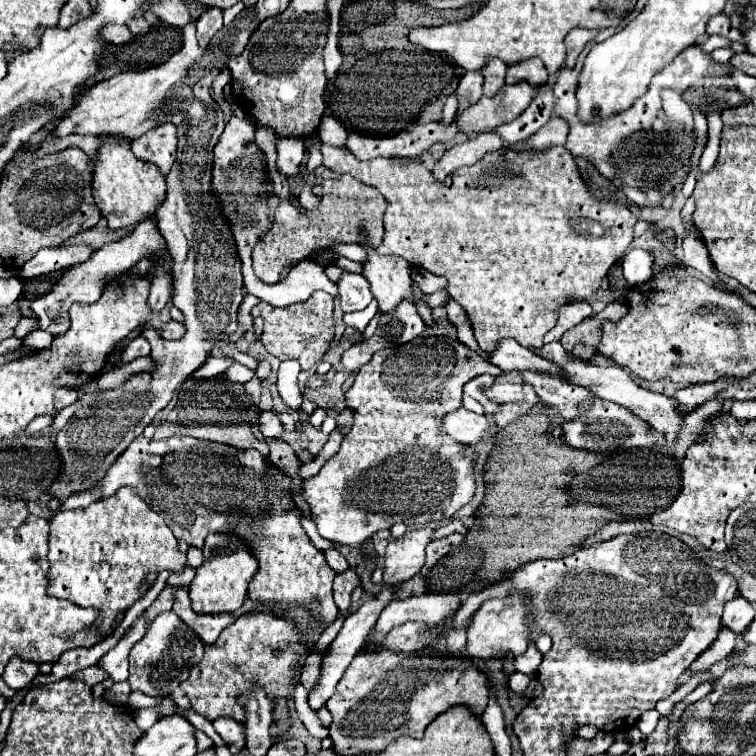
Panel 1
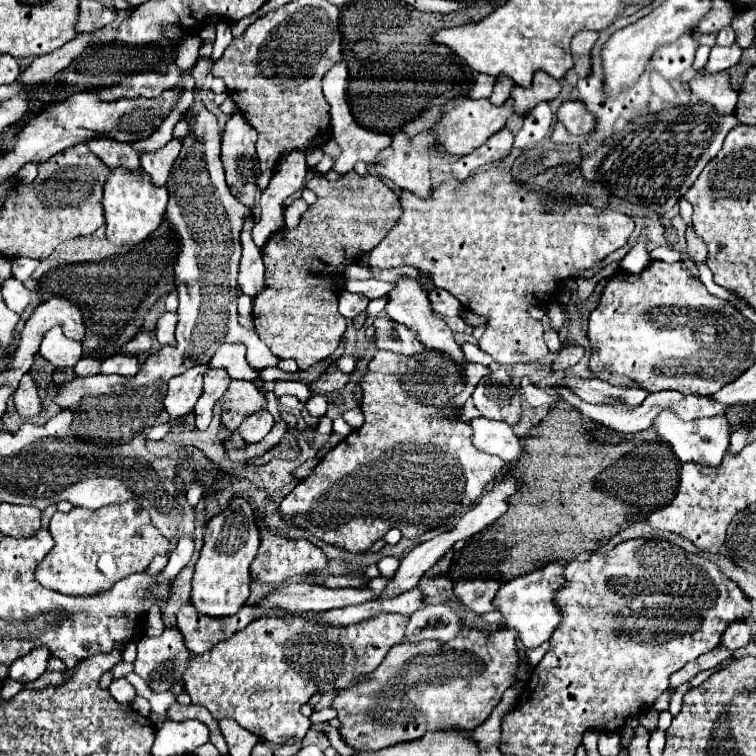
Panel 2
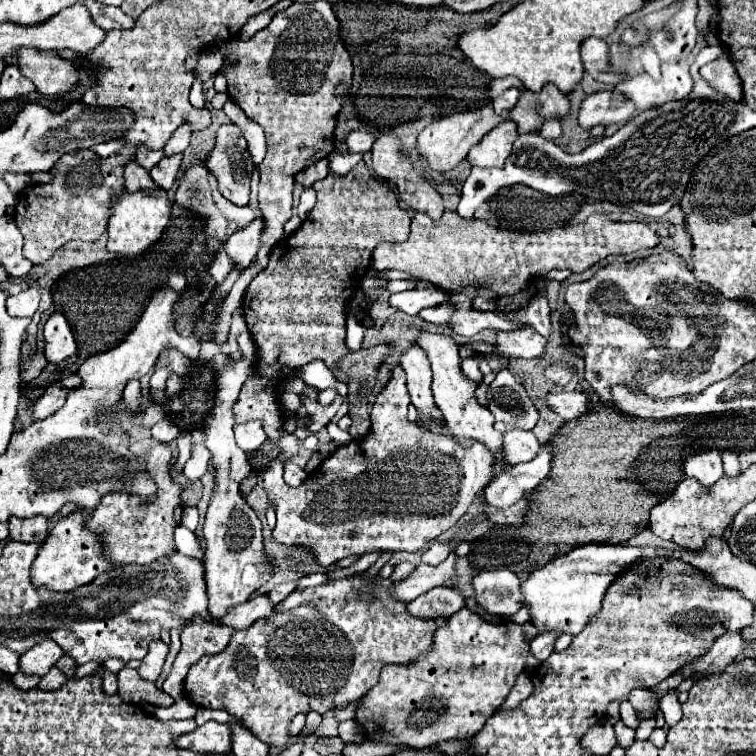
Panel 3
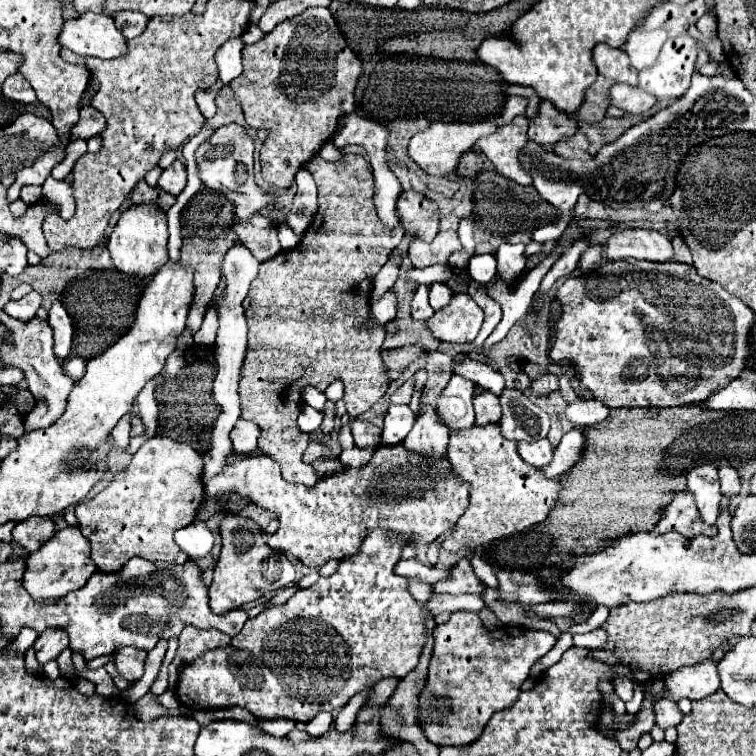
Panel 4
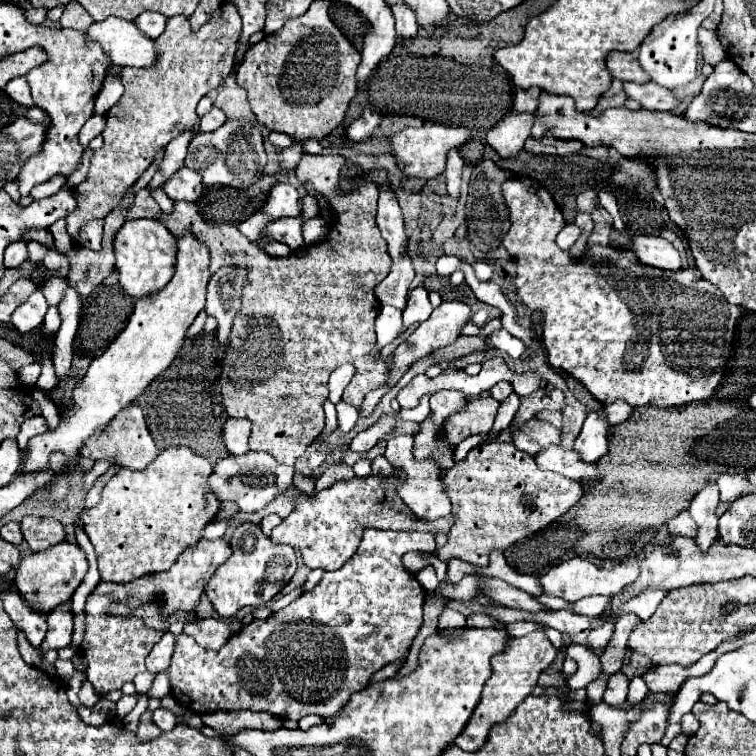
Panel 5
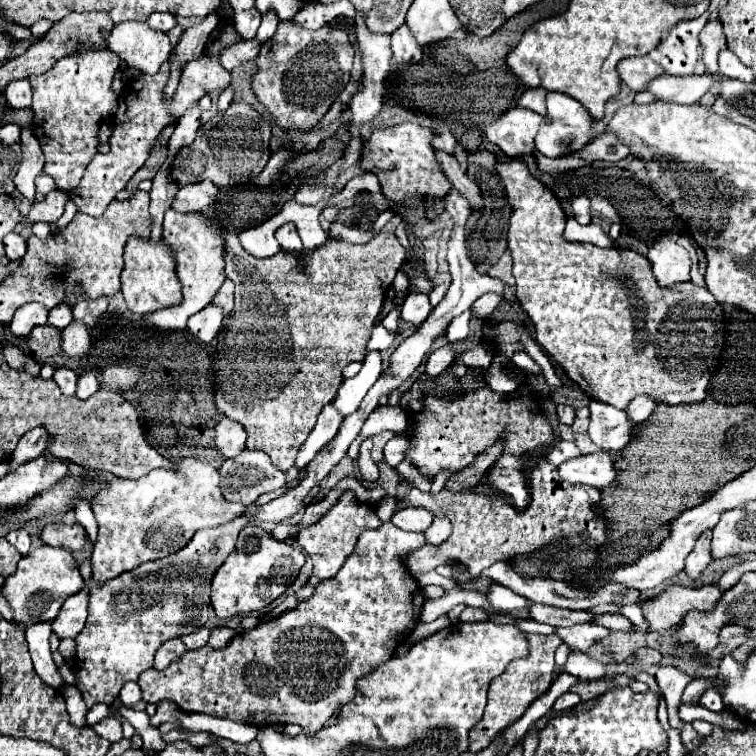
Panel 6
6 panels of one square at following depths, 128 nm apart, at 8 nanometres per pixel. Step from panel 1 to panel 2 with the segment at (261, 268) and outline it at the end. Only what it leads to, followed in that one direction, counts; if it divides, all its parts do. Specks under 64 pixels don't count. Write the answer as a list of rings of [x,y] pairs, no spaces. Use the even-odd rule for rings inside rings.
[[[354,170],[342,174],[338,180],[330,182],[324,176],[314,176],[308,180],[308,188],[318,194],[318,200],[308,206],[296,228],[282,228],[268,238],[264,244],[264,266],[266,266],[266,290],[254,298],[254,322],[258,338],[272,350],[278,358],[294,358],[298,368],[308,370],[316,362],[328,358],[336,348],[346,330],[346,318],[338,312],[338,294],[320,284],[320,278],[340,280],[348,264],[356,260],[360,250],[372,250],[388,230],[400,218],[398,196],[378,178],[378,176],[358,176]]]

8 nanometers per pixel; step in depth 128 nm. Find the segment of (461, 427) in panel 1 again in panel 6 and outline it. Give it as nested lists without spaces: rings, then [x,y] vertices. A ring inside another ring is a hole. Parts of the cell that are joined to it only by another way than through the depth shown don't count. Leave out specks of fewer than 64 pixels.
[[[608,452],[584,454],[578,458],[568,458],[558,466],[560,478],[572,484],[588,484],[594,488],[606,488],[614,482],[614,458]]]

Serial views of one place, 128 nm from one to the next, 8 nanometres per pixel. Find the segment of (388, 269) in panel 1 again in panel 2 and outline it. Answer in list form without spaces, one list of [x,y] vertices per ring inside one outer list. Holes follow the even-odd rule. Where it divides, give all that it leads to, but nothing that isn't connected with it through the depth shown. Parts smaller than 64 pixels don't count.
[[[402,276],[394,282],[394,288],[386,294],[388,298],[388,304],[384,306],[386,314],[396,320],[396,322],[402,322],[406,326],[410,326],[412,330],[418,332],[418,340],[426,346],[426,348],[432,348],[432,350],[440,350],[440,352],[446,352],[450,354],[450,358],[456,362],[456,364],[462,364],[464,362],[464,354],[460,350],[460,346],[454,342],[454,336],[452,336],[452,330],[448,328],[448,324],[436,316],[432,312],[432,306],[430,306],[430,300],[428,300],[428,292],[414,280],[414,278],[408,278],[408,276]]]

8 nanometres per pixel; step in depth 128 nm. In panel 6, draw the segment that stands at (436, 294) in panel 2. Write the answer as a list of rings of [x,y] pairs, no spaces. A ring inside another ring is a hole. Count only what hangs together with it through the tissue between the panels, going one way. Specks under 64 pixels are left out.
[[[412,292],[402,304],[402,316],[400,322],[406,326],[420,326],[432,312],[428,294],[422,292]],[[380,324],[374,326],[374,332],[372,332],[372,338],[370,338],[368,350],[386,350],[386,348],[390,348],[398,334],[400,334],[400,330],[388,332],[388,330],[386,330],[384,326],[380,326]]]

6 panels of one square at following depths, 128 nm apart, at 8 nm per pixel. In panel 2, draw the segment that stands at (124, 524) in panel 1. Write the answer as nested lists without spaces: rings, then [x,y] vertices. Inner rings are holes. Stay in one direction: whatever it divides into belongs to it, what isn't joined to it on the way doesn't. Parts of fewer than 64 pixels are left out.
[[[130,500],[124,504],[110,504],[110,506],[104,506],[100,510],[88,510],[88,508],[76,506],[66,514],[56,512],[50,520],[50,534],[52,534],[56,546],[38,566],[36,580],[44,588],[66,594],[66,596],[96,596],[100,592],[106,592],[120,578],[126,578],[126,576],[136,574],[136,572],[144,572],[156,556],[170,554],[168,538],[162,536],[162,532],[152,524],[150,514],[136,500]]]

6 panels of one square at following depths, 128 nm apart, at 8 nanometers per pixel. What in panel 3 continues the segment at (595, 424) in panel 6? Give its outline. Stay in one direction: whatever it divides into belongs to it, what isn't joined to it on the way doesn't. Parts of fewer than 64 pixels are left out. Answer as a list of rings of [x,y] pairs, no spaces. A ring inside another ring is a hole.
[[[542,446],[534,460],[504,468],[504,472],[486,486],[484,490],[486,504],[494,506],[496,510],[510,508],[510,504],[516,504],[516,500],[520,500],[524,492],[532,492],[540,484],[540,480],[546,478],[548,470],[550,470],[550,450],[548,446]]]

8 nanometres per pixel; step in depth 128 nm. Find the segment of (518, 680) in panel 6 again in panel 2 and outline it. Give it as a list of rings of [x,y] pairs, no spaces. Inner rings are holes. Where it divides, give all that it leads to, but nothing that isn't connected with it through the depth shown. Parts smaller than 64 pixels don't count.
[[[462,620],[461,632],[456,640],[447,643],[448,652],[442,652],[442,644],[434,640],[422,644],[396,644],[388,650],[382,664],[374,670],[372,676],[362,676],[354,688],[344,688],[334,694],[332,708],[338,712],[340,736],[356,752],[376,752],[386,746],[422,738],[428,730],[474,730],[480,726],[492,712],[492,708],[502,700],[506,688],[512,686],[518,650],[516,650],[516,632],[498,630],[494,634],[481,632],[468,626]]]

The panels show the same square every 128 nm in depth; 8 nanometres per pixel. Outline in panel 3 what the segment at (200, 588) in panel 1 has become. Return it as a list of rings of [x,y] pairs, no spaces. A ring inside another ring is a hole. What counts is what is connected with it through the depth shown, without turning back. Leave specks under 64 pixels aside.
[[[240,358],[234,360],[234,364],[218,376],[216,398],[220,400],[220,404],[206,418],[206,448],[210,450],[212,464],[216,468],[216,490],[212,494],[206,522],[203,525],[206,548],[202,560],[208,594],[208,612],[212,618],[226,616],[230,608],[244,604],[250,598],[250,594],[264,586],[270,578],[270,566],[266,564],[262,550],[262,524],[238,490],[240,480],[244,480],[250,474],[252,466],[248,462],[246,452],[240,450],[234,440],[232,404],[238,398],[248,368],[248,360]]]

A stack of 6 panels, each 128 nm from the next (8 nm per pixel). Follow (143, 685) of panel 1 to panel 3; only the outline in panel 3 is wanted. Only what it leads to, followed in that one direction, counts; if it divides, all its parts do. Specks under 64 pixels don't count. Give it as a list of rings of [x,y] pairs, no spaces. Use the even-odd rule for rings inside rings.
[[[152,640],[152,644],[148,646],[148,654],[144,656],[138,668],[138,674],[148,682],[156,682],[162,672],[166,654],[168,654],[168,644],[164,644],[162,640]]]

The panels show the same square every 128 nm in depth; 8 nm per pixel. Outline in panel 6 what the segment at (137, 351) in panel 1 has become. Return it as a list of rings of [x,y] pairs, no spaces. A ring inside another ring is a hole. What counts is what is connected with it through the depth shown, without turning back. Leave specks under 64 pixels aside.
[[[78,496],[78,502],[76,502],[74,510],[76,510],[76,522],[80,522],[86,528],[90,540],[94,542],[96,540],[96,532],[98,532],[98,524],[94,522],[96,518],[94,518],[94,514],[90,510],[90,500],[86,496]]]

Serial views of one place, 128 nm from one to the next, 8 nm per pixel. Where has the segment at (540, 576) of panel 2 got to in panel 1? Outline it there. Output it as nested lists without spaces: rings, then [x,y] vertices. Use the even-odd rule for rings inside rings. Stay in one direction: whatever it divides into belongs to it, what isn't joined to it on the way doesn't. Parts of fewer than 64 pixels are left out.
[[[510,596],[504,600],[486,600],[480,610],[472,616],[472,622],[466,632],[466,648],[468,654],[480,662],[488,662],[492,658],[502,658],[506,654],[520,656],[526,652],[530,640],[528,632],[528,606],[520,596]]]

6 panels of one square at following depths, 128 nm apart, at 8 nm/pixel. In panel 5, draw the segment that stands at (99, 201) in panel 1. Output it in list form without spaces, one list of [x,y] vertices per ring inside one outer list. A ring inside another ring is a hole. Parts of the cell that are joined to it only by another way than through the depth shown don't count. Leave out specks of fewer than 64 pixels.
[[[152,218],[126,220],[124,226],[116,232],[114,256],[116,256],[116,270],[120,274],[120,286],[132,298],[142,298],[150,292],[160,290],[172,278],[174,274],[172,268],[176,260],[176,238],[158,220]]]

